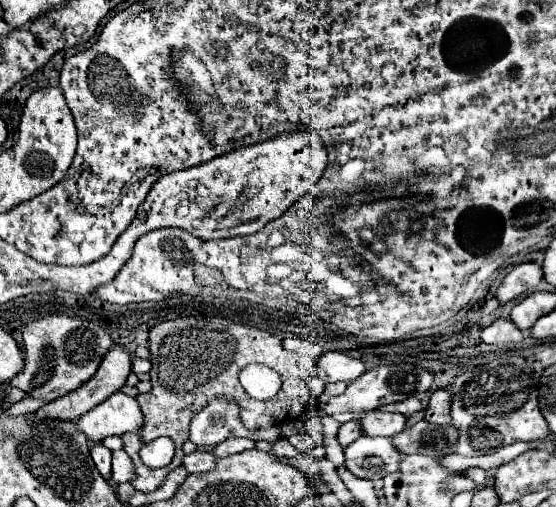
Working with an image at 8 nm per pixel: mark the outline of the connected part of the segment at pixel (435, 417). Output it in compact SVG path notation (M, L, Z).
M447 389L433 391L429 399L429 407L425 411L425 421L431 421L435 425L449 425L451 423L451 399L453 393Z

